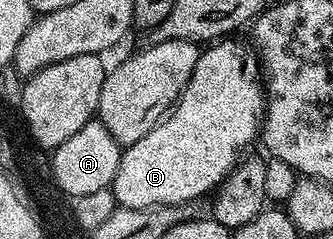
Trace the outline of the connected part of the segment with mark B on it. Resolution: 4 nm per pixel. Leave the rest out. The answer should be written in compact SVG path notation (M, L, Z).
M225 37L205 46L194 65L194 73L190 73L190 81L180 90L176 106L154 129L150 129L150 133L146 133L146 137L123 148L111 186L119 206L146 209L158 205L191 204L191 199L200 199L207 191L208 194L215 192L221 181L236 168L247 152L244 150L255 139L257 142L266 92L262 86L257 56L250 50L249 44L244 43L239 43L236 37Z

